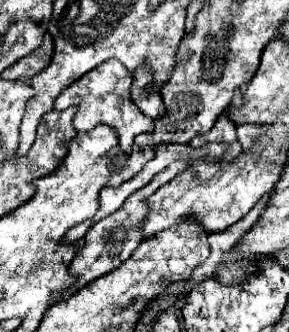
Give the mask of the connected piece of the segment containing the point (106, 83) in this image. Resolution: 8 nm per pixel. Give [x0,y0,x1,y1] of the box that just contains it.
[54,61,154,153]

